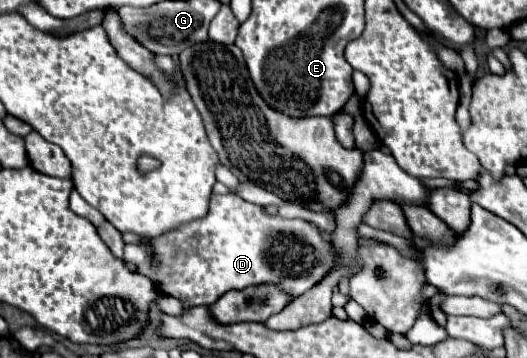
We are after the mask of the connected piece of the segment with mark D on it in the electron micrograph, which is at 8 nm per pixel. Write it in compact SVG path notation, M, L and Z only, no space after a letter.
M211 194L207 216L181 224L157 238L141 236L137 244L125 244L125 262L133 262L139 274L145 274L157 288L157 292L181 300L185 308L211 306L229 290L243 290L247 286L271 284L285 292L291 300L299 298L315 284L319 284L335 266L337 254L333 242L323 238L321 232L305 220L287 220L267 214L263 206L245 202L235 194Z

